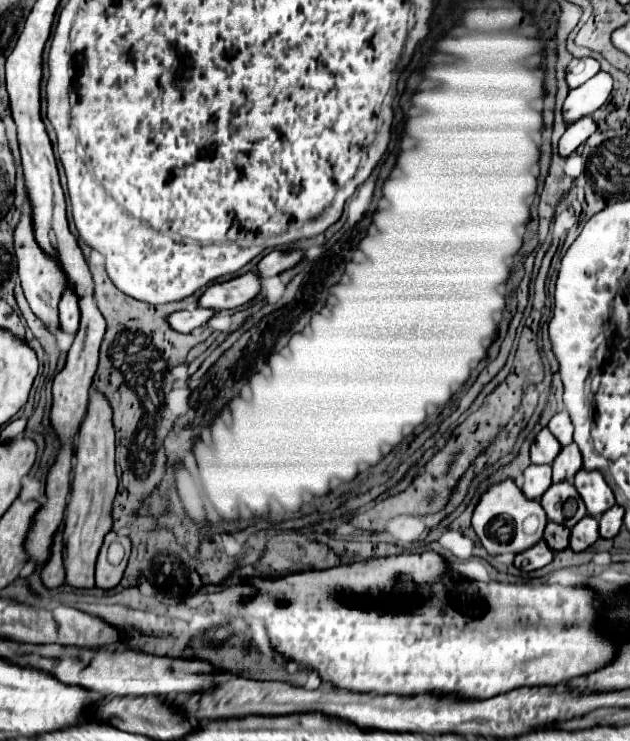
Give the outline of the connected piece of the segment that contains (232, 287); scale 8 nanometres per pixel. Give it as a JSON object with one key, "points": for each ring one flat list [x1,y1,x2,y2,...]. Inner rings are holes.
{"points":[[247,272,223,284,213,284,199,298,199,306,225,310,251,302,261,292,261,278,257,272]]}

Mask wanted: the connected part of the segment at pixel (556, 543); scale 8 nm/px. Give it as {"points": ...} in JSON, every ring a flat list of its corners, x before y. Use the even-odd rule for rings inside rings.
{"points":[[547,522,547,528,545,528,545,536,543,540,547,542,547,546,555,552,559,550,565,550,569,546,569,534,571,530,561,526,561,524,553,524,553,522]]}

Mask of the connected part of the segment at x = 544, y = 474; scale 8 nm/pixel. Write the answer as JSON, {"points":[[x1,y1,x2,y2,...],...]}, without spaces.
{"points":[[531,464,525,470,525,484,521,490,529,500,539,500,547,492,549,486,551,486,551,466]]}

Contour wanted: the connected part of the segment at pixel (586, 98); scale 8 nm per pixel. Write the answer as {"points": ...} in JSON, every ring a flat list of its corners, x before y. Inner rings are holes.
{"points":[[597,72,583,86,569,92,569,96,563,102,563,120,567,124,573,124,583,116,591,116,595,110,599,110,607,102,611,88,613,88,611,74]]}

